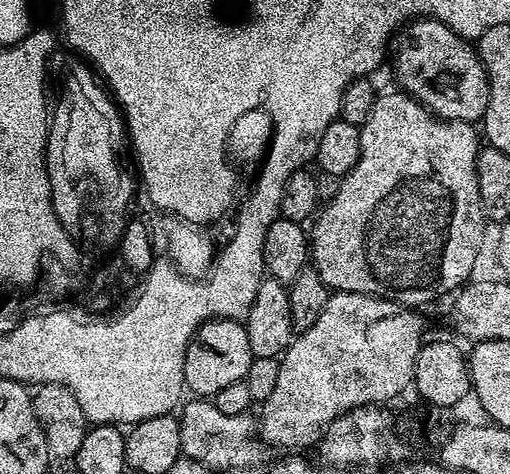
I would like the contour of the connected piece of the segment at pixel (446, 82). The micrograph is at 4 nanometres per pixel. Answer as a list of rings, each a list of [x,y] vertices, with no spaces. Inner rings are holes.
[[[416,18],[406,23],[392,39],[392,62],[394,74],[403,91],[420,105],[426,106],[437,118],[448,122],[477,123],[488,108],[488,76],[478,58],[478,51],[467,39],[461,38],[448,24],[435,18]]]

